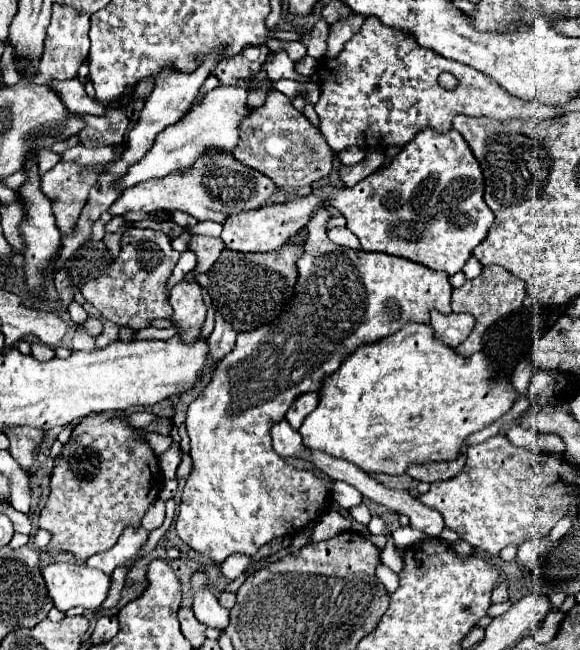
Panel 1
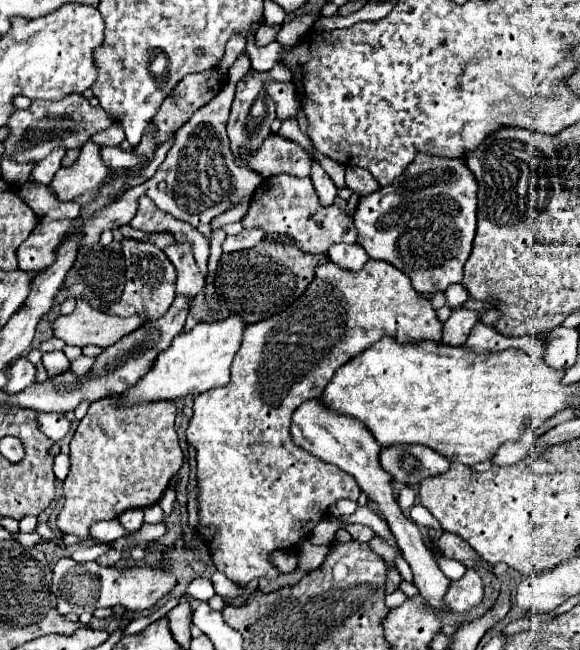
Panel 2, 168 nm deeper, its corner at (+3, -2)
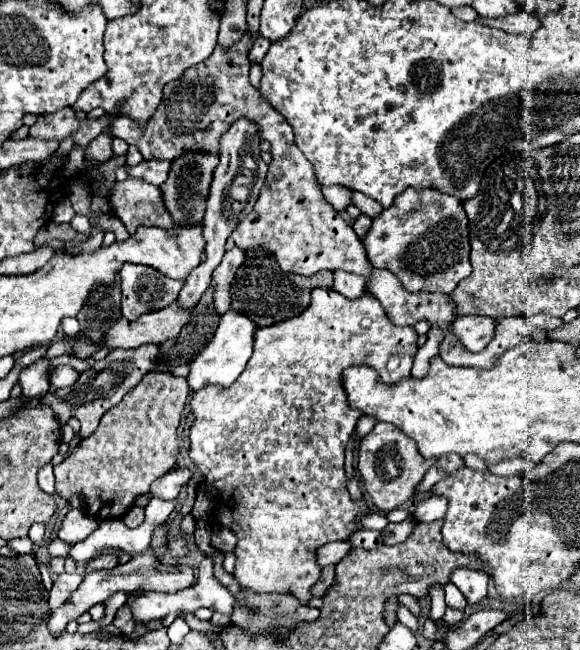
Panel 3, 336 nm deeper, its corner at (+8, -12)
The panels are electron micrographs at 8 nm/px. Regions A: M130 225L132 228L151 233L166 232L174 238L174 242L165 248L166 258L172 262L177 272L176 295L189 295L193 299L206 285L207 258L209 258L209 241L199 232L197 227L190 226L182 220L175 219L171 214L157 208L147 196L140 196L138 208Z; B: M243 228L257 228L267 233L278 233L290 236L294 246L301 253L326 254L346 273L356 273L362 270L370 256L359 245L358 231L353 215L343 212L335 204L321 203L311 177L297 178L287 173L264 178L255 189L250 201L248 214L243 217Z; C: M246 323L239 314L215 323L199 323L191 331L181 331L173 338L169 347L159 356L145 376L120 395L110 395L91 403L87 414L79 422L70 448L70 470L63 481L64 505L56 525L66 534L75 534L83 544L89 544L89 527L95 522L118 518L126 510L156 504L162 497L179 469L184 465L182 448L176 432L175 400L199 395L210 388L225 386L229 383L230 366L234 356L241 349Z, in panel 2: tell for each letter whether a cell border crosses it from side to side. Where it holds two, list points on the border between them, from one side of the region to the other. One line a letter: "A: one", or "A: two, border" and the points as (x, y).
A: two, border (175, 241), (187, 240), (192, 243), (196, 265), (205, 276)
B: two, border (358, 245), (336, 242), (329, 248), (328, 254)
C: two, border (120, 395), (121, 400), (128, 404), (156, 399), (171, 399), (174, 401)

